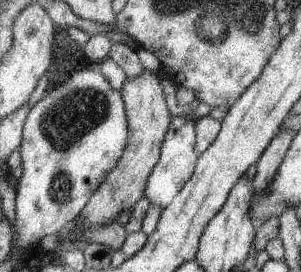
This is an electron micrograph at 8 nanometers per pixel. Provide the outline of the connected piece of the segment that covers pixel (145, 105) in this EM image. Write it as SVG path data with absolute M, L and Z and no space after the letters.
M143 69L139 76L127 77L127 82L120 93L125 100L127 126L130 129L127 134L126 150L123 150L123 156L119 158L118 164L111 170L102 185L95 190L94 196L79 214L74 229L65 237L59 238L58 244L61 250L77 250L79 246L75 242L83 230L111 224L113 220L117 220L115 216L121 210L132 212L135 202L145 193L145 182L148 181L149 172L153 172L158 164L159 152L162 152L161 142L166 137L167 130L170 129L169 122L171 122L171 112L165 100L165 92L161 88L161 80L154 72Z

